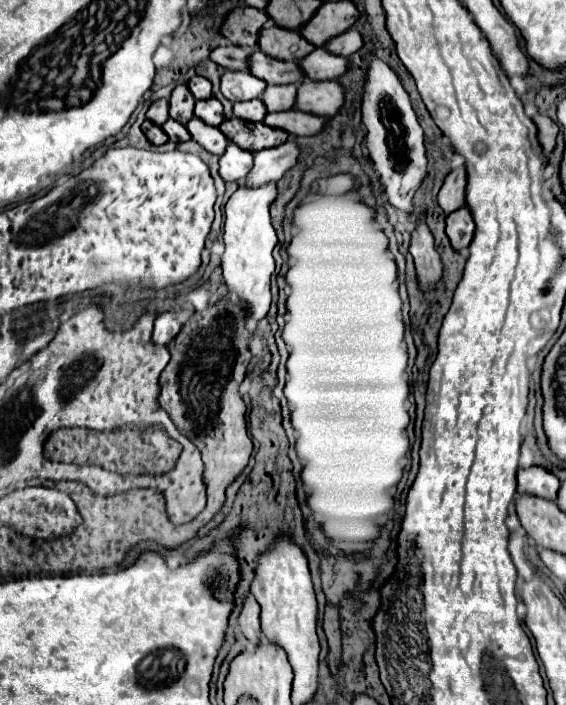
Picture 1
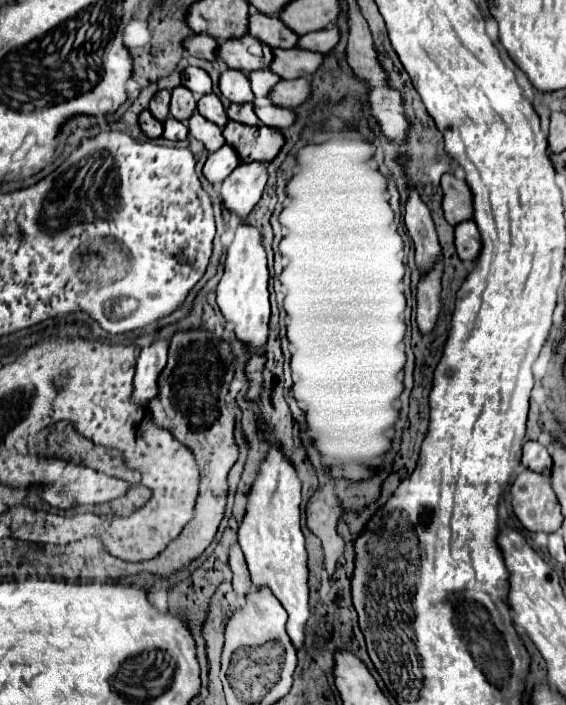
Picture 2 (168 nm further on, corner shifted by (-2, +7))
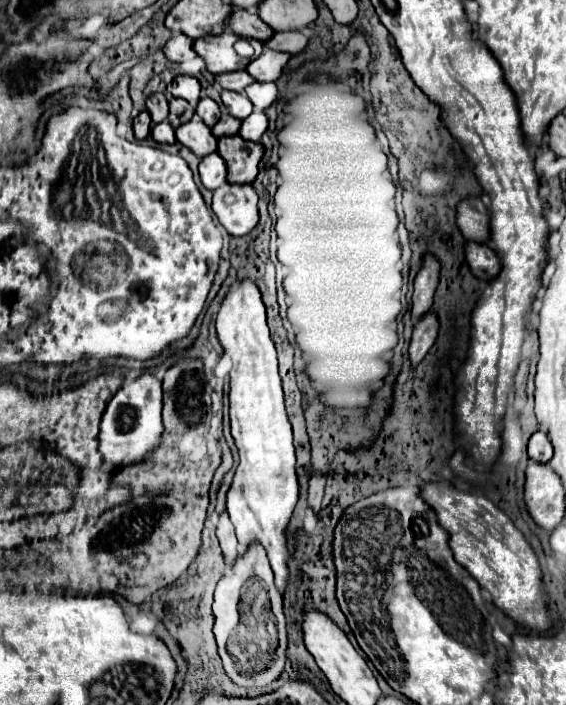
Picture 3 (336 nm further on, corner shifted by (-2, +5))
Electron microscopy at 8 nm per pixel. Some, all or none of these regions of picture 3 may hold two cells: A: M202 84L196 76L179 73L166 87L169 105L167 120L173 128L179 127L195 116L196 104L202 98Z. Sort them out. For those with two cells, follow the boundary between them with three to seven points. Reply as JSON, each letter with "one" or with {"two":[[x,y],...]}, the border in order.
{"A":{"two":[[166,93],[184,98],[195,106]]}}

